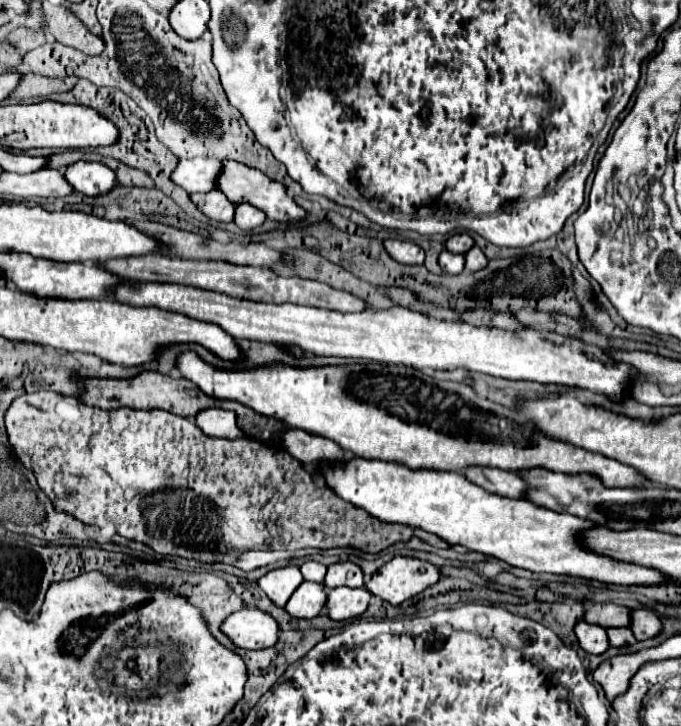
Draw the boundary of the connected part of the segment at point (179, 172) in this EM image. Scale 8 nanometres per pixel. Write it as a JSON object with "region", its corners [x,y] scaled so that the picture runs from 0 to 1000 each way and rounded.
{"region":[[[264,219],[253,249],[276,266],[302,266],[317,260],[320,238],[326,238],[326,222],[320,219]]]}

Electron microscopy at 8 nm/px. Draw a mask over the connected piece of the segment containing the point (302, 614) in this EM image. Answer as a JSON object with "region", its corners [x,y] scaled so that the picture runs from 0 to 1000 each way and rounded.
{"region":[[[446,800],[443,806],[438,806],[438,811],[423,825],[420,842],[429,850],[438,850],[438,853],[458,853],[458,850],[470,847],[476,833],[479,833],[479,809],[476,809],[476,803]]]}

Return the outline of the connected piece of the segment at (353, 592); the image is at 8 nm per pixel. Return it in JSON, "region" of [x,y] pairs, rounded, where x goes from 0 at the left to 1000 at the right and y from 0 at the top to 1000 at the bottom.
{"region":[[[485,811],[482,814],[482,847],[490,855],[505,855],[526,850],[537,842],[546,817],[532,811]]]}

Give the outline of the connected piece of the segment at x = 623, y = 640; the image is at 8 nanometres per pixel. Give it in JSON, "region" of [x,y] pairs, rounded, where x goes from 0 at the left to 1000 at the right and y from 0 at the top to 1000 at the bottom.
{"region":[[[902,864],[902,866],[893,866],[890,872],[893,872],[893,880],[896,880],[896,888],[902,888],[902,891],[934,886],[934,877],[928,875],[928,869],[922,864]]]}

